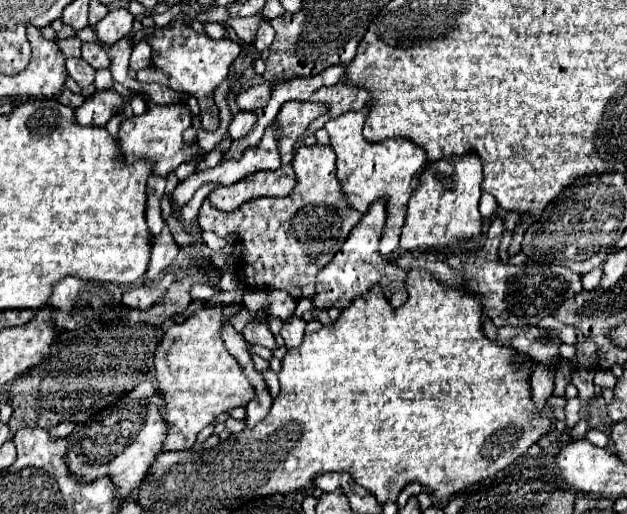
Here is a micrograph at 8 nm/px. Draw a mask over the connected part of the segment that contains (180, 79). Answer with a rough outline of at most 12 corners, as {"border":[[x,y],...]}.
{"border":[[184,22],[146,36],[170,88],[198,98],[216,130],[214,90],[240,56],[238,42]]}

